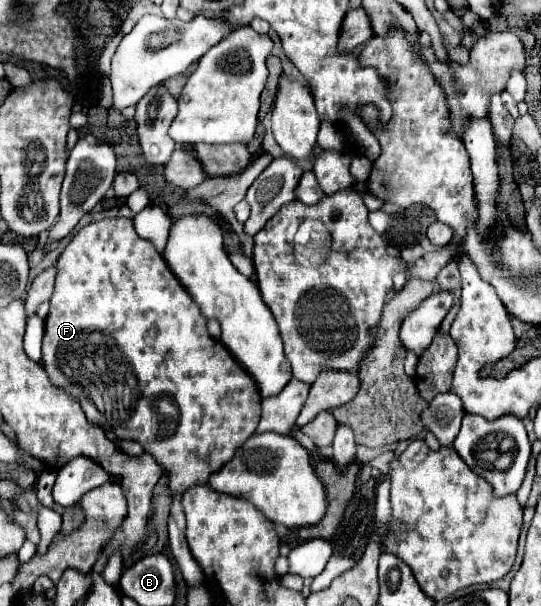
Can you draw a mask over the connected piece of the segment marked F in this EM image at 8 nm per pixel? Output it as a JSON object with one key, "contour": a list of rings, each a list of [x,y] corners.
{"contour":[[[103,218],[101,222],[93,222],[83,226],[73,240],[65,246],[65,250],[59,254],[57,258],[57,278],[55,278],[55,288],[53,288],[53,296],[49,300],[51,308],[49,314],[45,318],[45,336],[43,336],[43,368],[49,374],[49,380],[53,386],[61,388],[65,394],[73,396],[87,420],[91,424],[101,426],[105,432],[113,432],[117,438],[127,438],[127,440],[135,440],[143,446],[145,452],[149,452],[151,456],[155,456],[155,460],[165,466],[167,472],[171,472],[169,476],[169,488],[173,492],[173,506],[171,506],[171,518],[169,518],[169,550],[187,582],[187,588],[197,588],[197,586],[205,586],[207,580],[203,578],[203,570],[197,564],[197,560],[191,556],[187,540],[185,540],[185,518],[183,518],[183,508],[181,508],[181,496],[183,490],[191,488],[197,482],[207,482],[209,474],[213,474],[215,470],[219,470],[225,462],[229,462],[235,454],[235,450],[257,430],[259,424],[259,416],[261,416],[261,398],[259,398],[259,390],[253,382],[253,378],[239,366],[239,362],[235,362],[233,368],[233,356],[229,354],[229,350],[219,342],[213,340],[207,334],[207,320],[201,316],[199,308],[195,306],[193,298],[187,294],[187,290],[183,290],[181,282],[171,274],[171,270],[167,268],[167,264],[163,262],[161,254],[157,252],[155,244],[151,240],[141,238],[135,232],[133,220],[131,218]]]}

